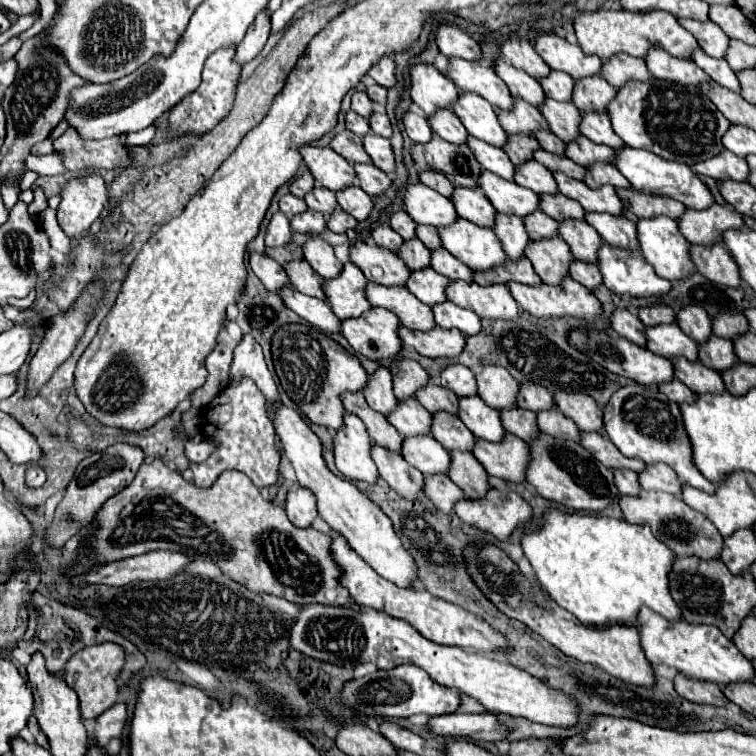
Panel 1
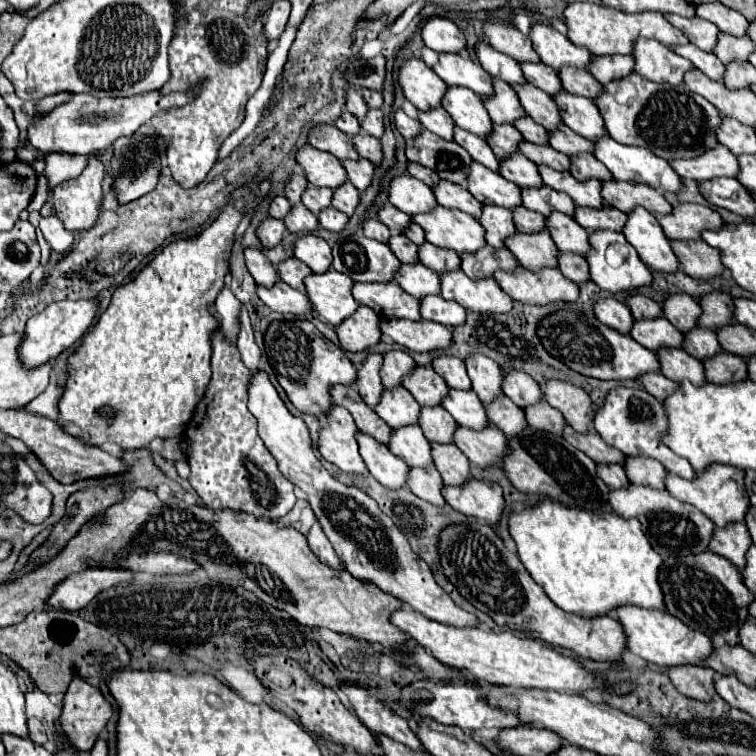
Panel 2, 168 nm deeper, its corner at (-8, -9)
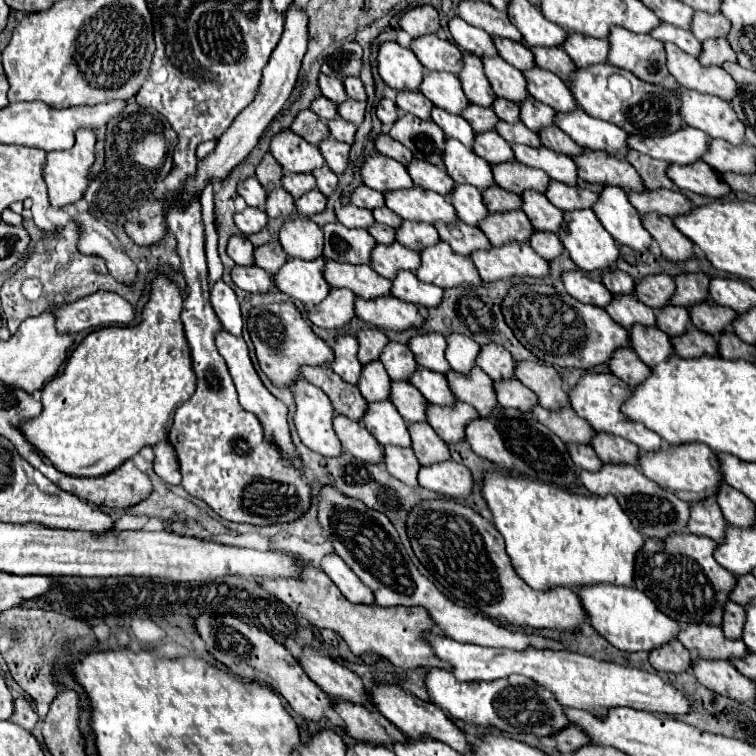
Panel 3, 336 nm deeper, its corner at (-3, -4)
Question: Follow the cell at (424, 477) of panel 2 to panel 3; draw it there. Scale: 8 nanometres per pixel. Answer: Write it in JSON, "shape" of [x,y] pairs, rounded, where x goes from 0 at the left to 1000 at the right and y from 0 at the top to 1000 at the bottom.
{"shape":[[[508,590],[508,619],[521,632],[532,635],[540,643],[553,643],[550,624],[556,619],[550,603],[545,603],[542,593],[529,590]]]}

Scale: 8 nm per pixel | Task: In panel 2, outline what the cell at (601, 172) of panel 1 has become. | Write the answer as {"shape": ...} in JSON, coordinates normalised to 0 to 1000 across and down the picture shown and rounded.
{"shape":[[[755,208],[758,224],[755,231],[763,239],[779,239],[779,237],[792,237],[792,239],[811,239],[811,231],[806,224],[787,208]]]}

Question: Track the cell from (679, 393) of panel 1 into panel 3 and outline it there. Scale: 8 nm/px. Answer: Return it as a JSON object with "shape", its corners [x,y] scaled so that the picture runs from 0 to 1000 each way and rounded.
{"shape":[[[817,460],[807,471],[804,484],[807,484],[807,492],[817,497],[823,505],[828,505],[831,511],[847,508],[860,495],[860,487],[841,471],[836,460]]]}

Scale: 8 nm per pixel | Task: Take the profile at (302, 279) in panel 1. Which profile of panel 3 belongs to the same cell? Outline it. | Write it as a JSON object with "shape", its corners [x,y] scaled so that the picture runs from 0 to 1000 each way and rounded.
{"shape":[[[354,320],[336,331],[336,349],[352,357],[354,362],[368,360],[376,344],[381,344],[381,336],[376,336],[376,331],[370,328],[370,320]]]}

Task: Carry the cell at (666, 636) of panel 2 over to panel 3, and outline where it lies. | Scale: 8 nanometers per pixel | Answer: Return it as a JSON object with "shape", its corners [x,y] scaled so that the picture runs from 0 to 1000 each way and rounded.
{"shape":[[[786,772],[780,778],[767,778],[765,791],[778,815],[780,828],[817,860],[860,862],[862,857],[881,852],[881,847],[894,844],[899,836],[897,825],[889,817],[878,815],[862,799],[862,794],[857,794],[857,788],[852,788],[852,783],[841,778],[812,775],[812,772]]]}

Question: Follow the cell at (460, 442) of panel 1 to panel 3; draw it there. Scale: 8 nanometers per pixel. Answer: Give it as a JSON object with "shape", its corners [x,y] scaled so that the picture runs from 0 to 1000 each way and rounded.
{"shape":[[[516,505],[516,529],[537,558],[561,558],[561,524],[542,505]]]}

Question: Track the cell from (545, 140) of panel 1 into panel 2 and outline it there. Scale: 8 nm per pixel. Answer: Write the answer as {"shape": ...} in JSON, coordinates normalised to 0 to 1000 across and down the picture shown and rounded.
{"shape":[[[692,155],[689,160],[684,160],[681,168],[689,173],[694,187],[708,189],[708,192],[726,192],[726,176],[716,165],[710,165],[705,157]]]}

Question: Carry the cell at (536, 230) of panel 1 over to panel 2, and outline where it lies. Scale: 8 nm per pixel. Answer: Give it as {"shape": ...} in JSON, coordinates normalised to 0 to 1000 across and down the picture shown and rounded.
{"shape":[[[684,274],[679,279],[679,292],[689,308],[716,308],[724,303],[721,287],[716,282],[705,282],[694,274]]]}

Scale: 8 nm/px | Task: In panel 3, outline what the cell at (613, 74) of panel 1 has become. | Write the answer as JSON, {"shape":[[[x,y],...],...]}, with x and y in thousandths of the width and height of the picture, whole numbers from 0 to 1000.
{"shape":[[[751,42],[743,63],[765,90],[772,90],[772,87],[780,87],[780,85],[802,82],[804,53],[794,53],[794,50],[783,50],[783,48],[775,48],[775,45]]]}

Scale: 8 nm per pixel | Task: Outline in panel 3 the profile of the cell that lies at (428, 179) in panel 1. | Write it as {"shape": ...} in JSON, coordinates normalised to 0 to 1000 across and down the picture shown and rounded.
{"shape":[[[508,175],[495,183],[495,190],[497,190],[497,198],[500,198],[503,204],[516,206],[516,209],[532,214],[534,220],[545,212],[545,201],[542,201],[537,193],[532,193],[526,185],[521,185],[519,180],[513,180],[513,177],[508,177]]]}

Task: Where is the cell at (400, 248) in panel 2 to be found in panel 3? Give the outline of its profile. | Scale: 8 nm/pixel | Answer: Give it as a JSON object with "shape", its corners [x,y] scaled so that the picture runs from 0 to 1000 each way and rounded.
{"shape":[[[492,296],[489,302],[487,302],[487,307],[489,307],[489,312],[500,320],[500,323],[516,323],[516,320],[521,320],[521,312],[519,312],[519,307],[521,307],[521,302],[516,302],[516,299],[511,299],[511,296]]]}

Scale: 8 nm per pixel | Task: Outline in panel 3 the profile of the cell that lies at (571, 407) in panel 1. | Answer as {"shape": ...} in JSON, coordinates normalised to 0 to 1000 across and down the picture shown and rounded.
{"shape":[[[683,479],[680,497],[696,513],[712,524],[712,534],[720,540],[751,537],[751,521],[746,519],[738,492],[712,479]]]}

